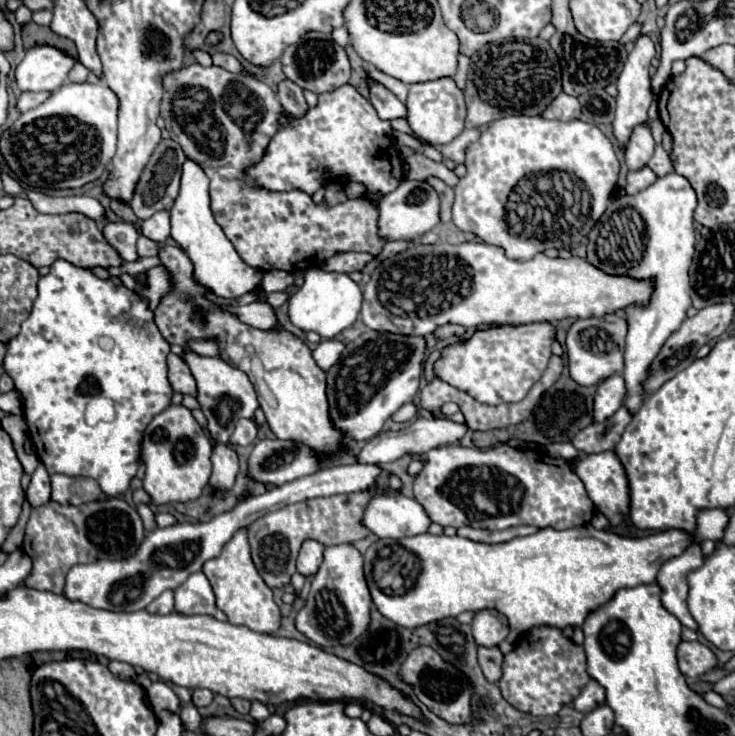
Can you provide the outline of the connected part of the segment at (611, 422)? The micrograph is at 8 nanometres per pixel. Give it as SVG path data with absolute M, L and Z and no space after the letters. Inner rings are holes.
M620 406L620 410L612 418L604 422L594 422L588 428L580 430L580 434L576 434L572 444L576 444L576 450L584 454L598 454L598 452L614 450L614 446L618 444L630 420L632 420L632 412L626 406Z

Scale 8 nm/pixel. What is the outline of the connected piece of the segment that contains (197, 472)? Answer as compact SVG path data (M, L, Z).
M182 404L168 406L164 412L154 416L154 420L146 428L142 444L142 458L146 464L144 490L148 492L152 504L162 506L198 500L206 490L212 472L210 452L212 444L208 440L208 434Z

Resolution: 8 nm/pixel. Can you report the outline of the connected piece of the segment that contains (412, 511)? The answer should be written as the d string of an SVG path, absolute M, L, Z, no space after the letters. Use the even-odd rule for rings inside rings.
M402 494L374 496L364 508L362 524L378 538L406 538L426 532L430 518L416 500Z

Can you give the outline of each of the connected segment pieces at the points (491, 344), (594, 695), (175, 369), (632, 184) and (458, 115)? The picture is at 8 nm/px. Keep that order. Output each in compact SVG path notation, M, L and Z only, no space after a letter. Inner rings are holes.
M550 322L476 330L470 338L442 348L442 356L434 364L434 374L488 406L520 402L544 374L552 358L552 342L556 342L556 326Z
M590 680L584 688L582 688L582 692L580 692L580 696L574 700L574 708L578 710L578 712L590 712L590 710L594 710L596 706L602 706L606 702L606 694L604 694L604 688L596 682L596 680Z
M168 354L168 380L170 380L170 386L174 392L196 396L196 382L194 382L186 362L176 354Z
M644 166L644 168L640 168L640 170L628 172L626 178L628 178L626 192L628 192L628 194L636 194L636 192L644 190L646 186L650 186L650 184L656 180L656 174L654 174L648 166Z
M452 78L410 84L408 88L410 90L408 90L408 100L406 100L406 108L408 108L406 120L418 138L422 138L424 142L432 146L448 144L464 130L464 118L466 118L464 94L456 88Z

